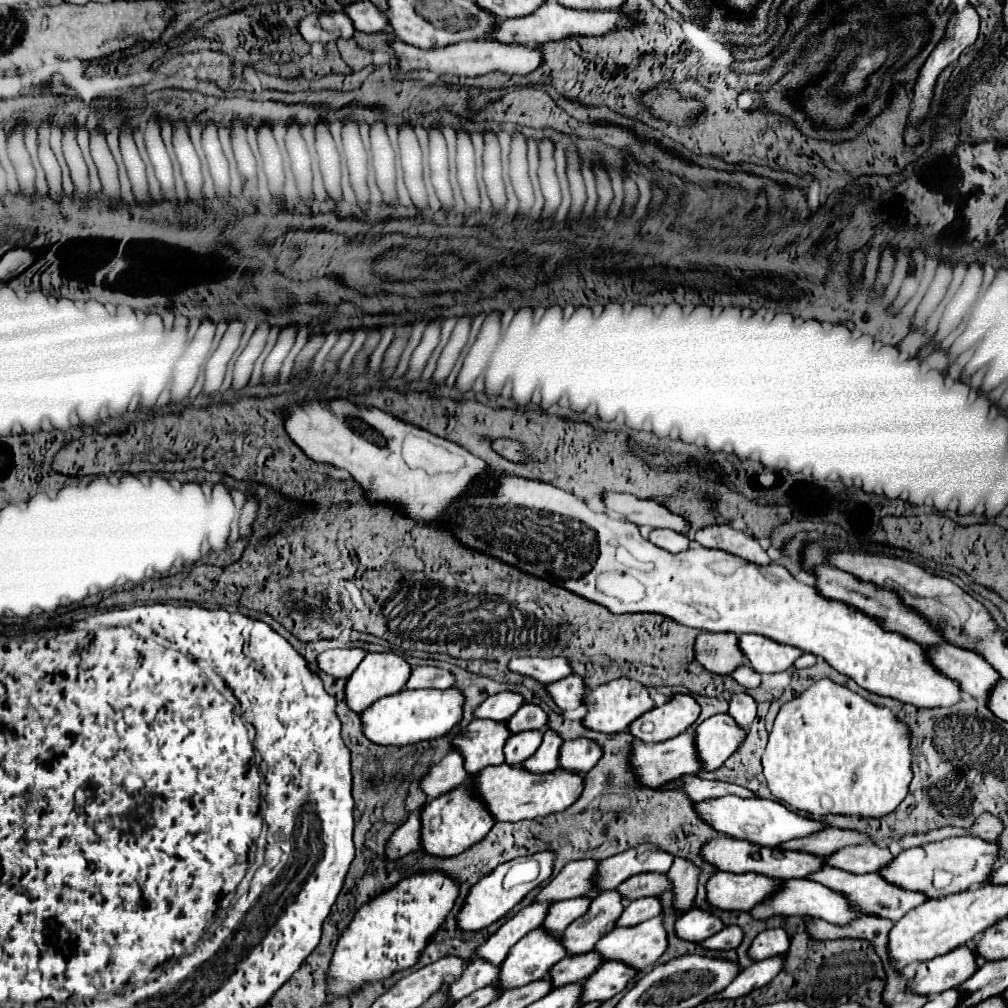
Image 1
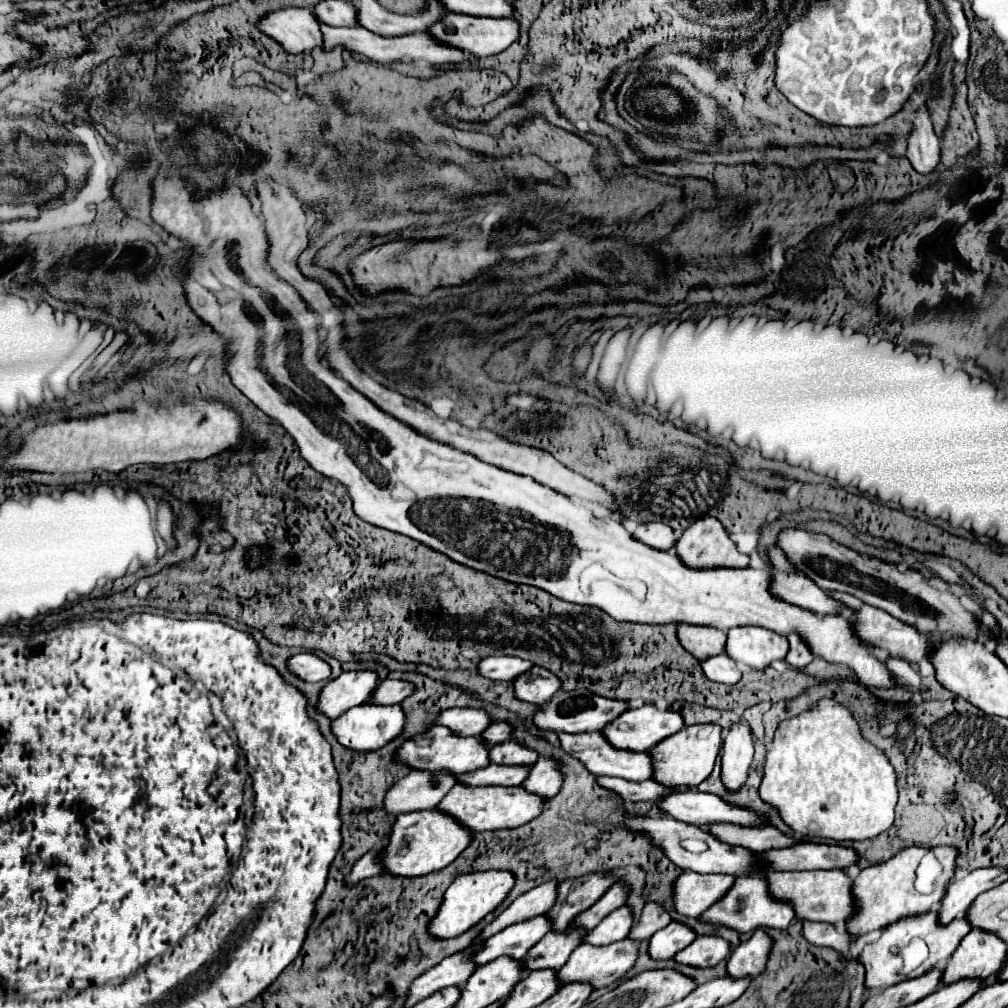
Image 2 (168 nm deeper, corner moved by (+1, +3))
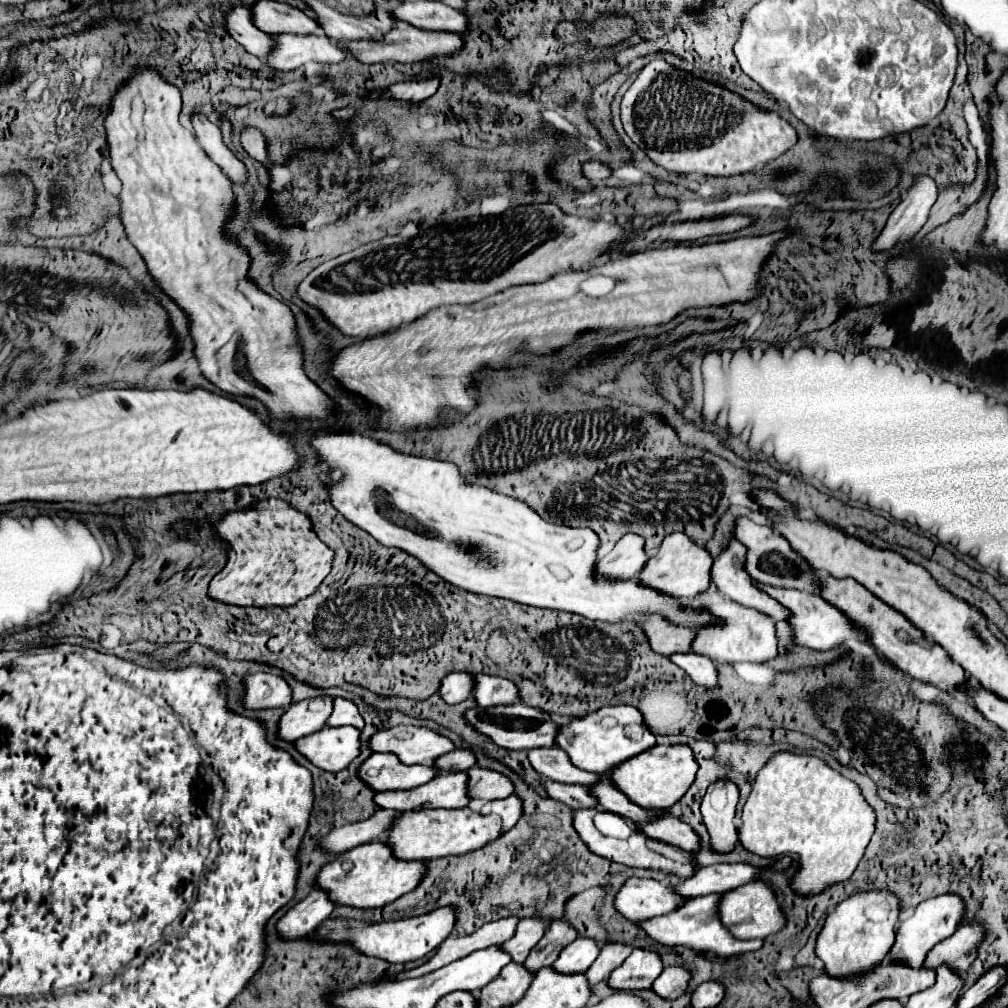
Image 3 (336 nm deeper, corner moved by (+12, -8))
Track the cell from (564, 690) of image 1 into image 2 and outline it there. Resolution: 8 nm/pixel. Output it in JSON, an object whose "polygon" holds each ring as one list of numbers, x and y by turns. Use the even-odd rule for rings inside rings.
{"polygon":[[532,667,514,681,514,697,534,705,544,705,560,689,560,679,544,667]]}

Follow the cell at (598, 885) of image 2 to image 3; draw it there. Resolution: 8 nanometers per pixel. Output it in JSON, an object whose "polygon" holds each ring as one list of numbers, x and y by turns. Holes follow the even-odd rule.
{"polygon":[[545,916,523,918,519,922,513,940,505,942,505,952,509,952,513,956,513,962,525,962,527,960,529,952,543,938,543,934,549,928,549,924,551,924,551,920,545,918]]}

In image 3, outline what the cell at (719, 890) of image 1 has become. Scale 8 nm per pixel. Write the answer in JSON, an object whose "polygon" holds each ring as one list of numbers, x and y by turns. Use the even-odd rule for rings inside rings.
{"polygon":[[631,878,625,882,621,892,615,898,615,908,633,922,651,920,655,916,665,916,681,908,689,898,675,892,673,886,667,886,657,880]]}

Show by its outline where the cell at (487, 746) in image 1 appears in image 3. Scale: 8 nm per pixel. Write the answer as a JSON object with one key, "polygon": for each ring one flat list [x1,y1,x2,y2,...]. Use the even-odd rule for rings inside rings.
{"polygon":[[393,752,371,754,371,758,367,758,359,768,359,776,377,792,417,788,433,780,433,776,437,774,439,770,435,766,401,764,401,760]]}

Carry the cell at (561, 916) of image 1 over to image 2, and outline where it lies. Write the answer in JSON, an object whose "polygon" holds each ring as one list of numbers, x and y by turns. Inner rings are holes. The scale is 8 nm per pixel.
{"polygon":[[544,915,510,925,504,931,490,937,474,953,472,961,476,965,486,965,488,961,494,961,496,957,502,957,502,955,522,959,528,953,528,949,532,949,532,945,536,945,536,941,540,941,548,931,550,931,550,921]]}

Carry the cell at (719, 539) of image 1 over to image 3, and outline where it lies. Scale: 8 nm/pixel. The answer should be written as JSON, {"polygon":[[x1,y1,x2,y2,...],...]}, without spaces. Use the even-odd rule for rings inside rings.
{"polygon":[[675,532,669,534,663,540,659,552,649,558,649,564,645,564,645,570,641,570,639,580,641,584,651,584,659,592,669,592,671,596,687,600,687,598,695,598,697,594,705,592,711,586,711,566,713,566,713,558,703,546,693,542,687,534]]}

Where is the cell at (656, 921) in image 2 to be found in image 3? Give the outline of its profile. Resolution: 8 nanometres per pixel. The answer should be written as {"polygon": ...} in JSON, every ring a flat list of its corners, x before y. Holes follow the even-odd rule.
{"polygon":[[609,942,601,948,599,958,593,962,593,966,587,970,589,974,589,982,595,986,599,980,603,980,605,976,609,976,617,966,621,966,621,962,633,952,635,948,631,944,623,944,623,942]]}

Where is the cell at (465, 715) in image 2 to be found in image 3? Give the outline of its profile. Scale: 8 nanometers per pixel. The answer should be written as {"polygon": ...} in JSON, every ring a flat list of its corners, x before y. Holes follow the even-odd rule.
{"polygon":[[395,726,371,738,373,752,395,752,407,766,433,764,439,756,455,750,455,744,425,726]]}

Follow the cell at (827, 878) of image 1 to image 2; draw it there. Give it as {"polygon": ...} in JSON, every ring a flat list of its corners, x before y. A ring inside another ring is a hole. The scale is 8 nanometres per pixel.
{"polygon":[[830,869,830,871,776,871,766,875,770,895,776,901,788,901,796,909,798,921,822,921,844,927,846,919,854,911,852,901,852,877,846,871]]}

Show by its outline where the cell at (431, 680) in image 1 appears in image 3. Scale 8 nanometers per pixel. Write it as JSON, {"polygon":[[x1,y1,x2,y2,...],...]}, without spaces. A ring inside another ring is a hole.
{"polygon":[[337,698,333,714,329,718,329,726,345,726,345,724,355,726,355,728,365,728,365,720,363,720,357,704,353,700]]}

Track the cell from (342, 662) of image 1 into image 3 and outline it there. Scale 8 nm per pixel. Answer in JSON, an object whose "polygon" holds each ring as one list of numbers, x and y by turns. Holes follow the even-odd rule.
{"polygon":[[251,674,245,678,245,686,245,708,289,708,293,704,293,690,279,674]]}

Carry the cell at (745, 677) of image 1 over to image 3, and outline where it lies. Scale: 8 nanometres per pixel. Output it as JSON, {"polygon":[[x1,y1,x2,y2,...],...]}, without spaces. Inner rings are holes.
{"polygon":[[689,652,689,654,671,656,671,662,675,662,679,668,683,668,697,686,703,686,705,690,717,688,717,682,719,682,717,666,707,656]]}

